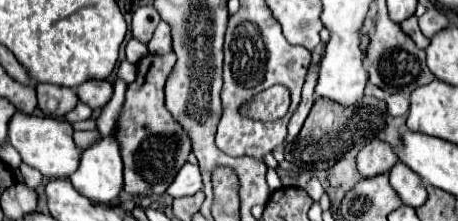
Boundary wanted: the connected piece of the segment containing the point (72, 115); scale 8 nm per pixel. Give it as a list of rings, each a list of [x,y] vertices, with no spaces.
[[[78,103],[70,113],[66,113],[64,115],[64,119],[68,121],[68,123],[76,123],[76,121],[86,121],[86,119],[90,119],[92,117],[92,109],[86,105],[86,103]]]

